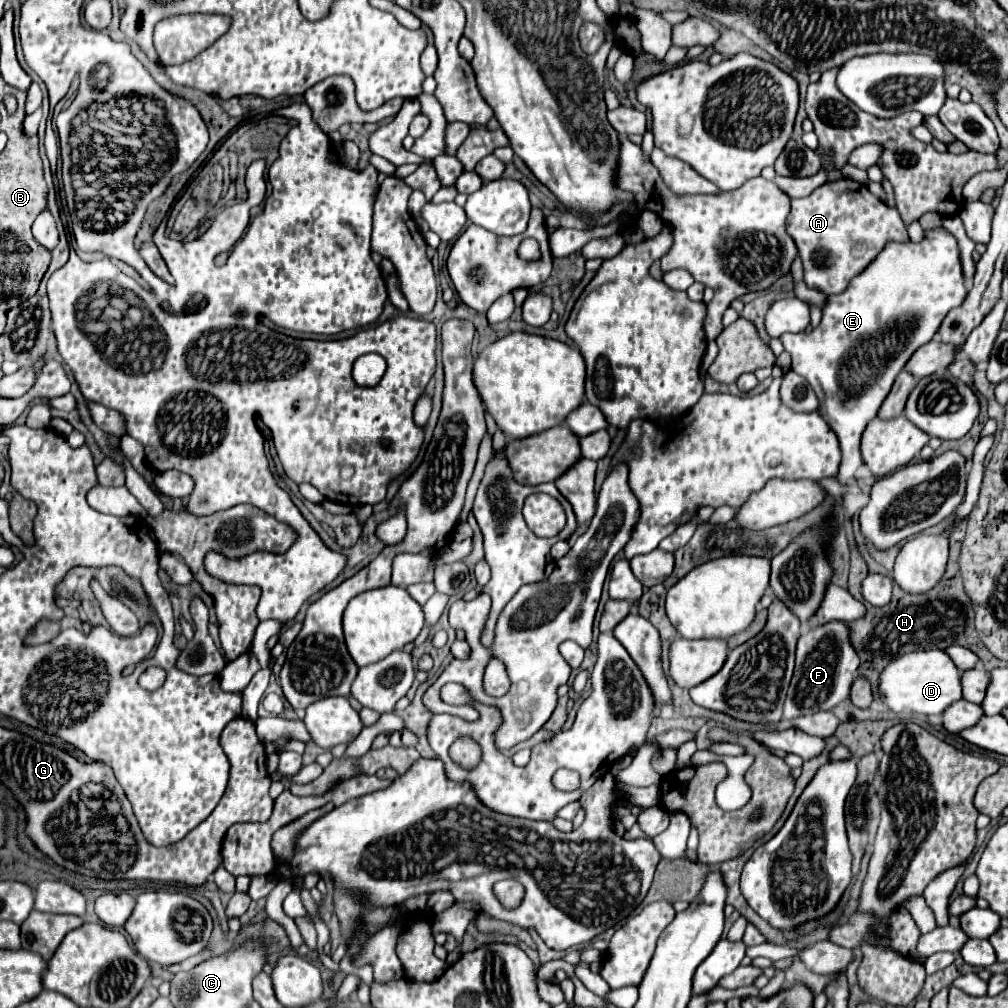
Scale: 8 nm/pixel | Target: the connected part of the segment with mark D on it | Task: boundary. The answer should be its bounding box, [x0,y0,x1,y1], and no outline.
[880,649,962,715]

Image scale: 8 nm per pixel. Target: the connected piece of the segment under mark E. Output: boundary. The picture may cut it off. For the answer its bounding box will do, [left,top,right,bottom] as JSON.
[780,229,966,485]

